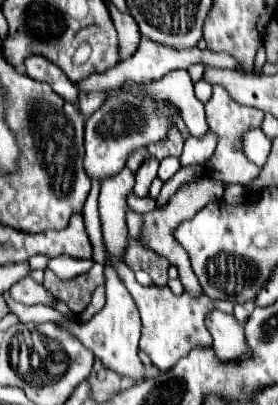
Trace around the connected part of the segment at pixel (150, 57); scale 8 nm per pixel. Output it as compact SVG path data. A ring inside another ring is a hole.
M141 39L141 45L139 45L139 49L135 51L135 55L133 55L131 59L127 59L127 61L111 67L109 71L101 73L101 75L91 75L91 77L87 77L85 81L79 81L75 87L77 87L79 91L85 91L85 93L87 93L87 91L103 91L103 93L107 93L107 91L117 89L117 87L123 85L125 81L145 81L145 83L151 83L151 81L161 79L165 73L169 73L169 71L173 71L173 69L187 69L187 67L193 65L193 63L205 63L205 65L215 67L215 69L231 69L231 71L237 71L235 59L231 59L231 55L227 55L227 53L213 53L213 51L209 51L209 49L201 51L201 49L197 49L197 47L187 49L187 51L175 51L175 49L163 47L163 45L159 45L159 43L153 43L153 41L149 41L149 39Z

